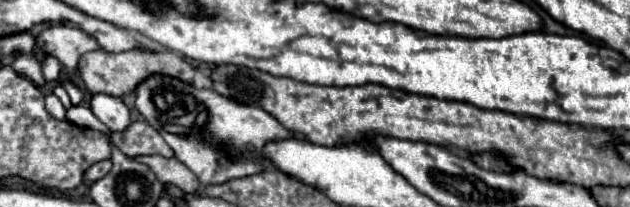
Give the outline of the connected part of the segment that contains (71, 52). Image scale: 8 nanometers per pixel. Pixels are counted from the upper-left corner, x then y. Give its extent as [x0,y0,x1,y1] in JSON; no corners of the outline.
[35,25,101,75]

